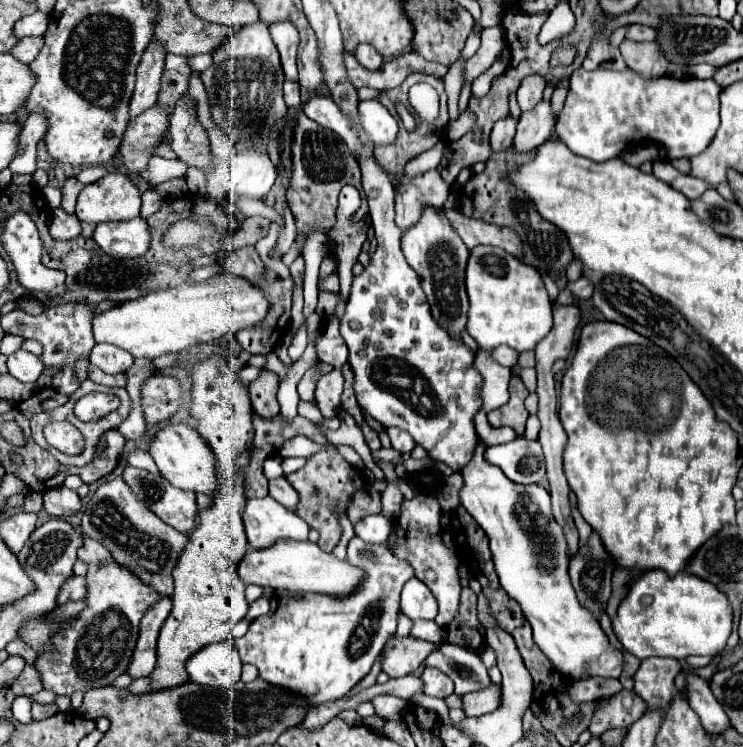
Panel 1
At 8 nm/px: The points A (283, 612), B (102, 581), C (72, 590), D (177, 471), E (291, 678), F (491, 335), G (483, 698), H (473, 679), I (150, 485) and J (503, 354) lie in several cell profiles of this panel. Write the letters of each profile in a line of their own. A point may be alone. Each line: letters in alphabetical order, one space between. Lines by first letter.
A E
B
C
D
F
G
H
I
J

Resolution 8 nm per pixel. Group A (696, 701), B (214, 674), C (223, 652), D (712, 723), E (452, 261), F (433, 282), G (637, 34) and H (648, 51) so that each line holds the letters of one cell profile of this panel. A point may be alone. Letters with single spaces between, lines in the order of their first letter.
A D
B C
E F
G
H

